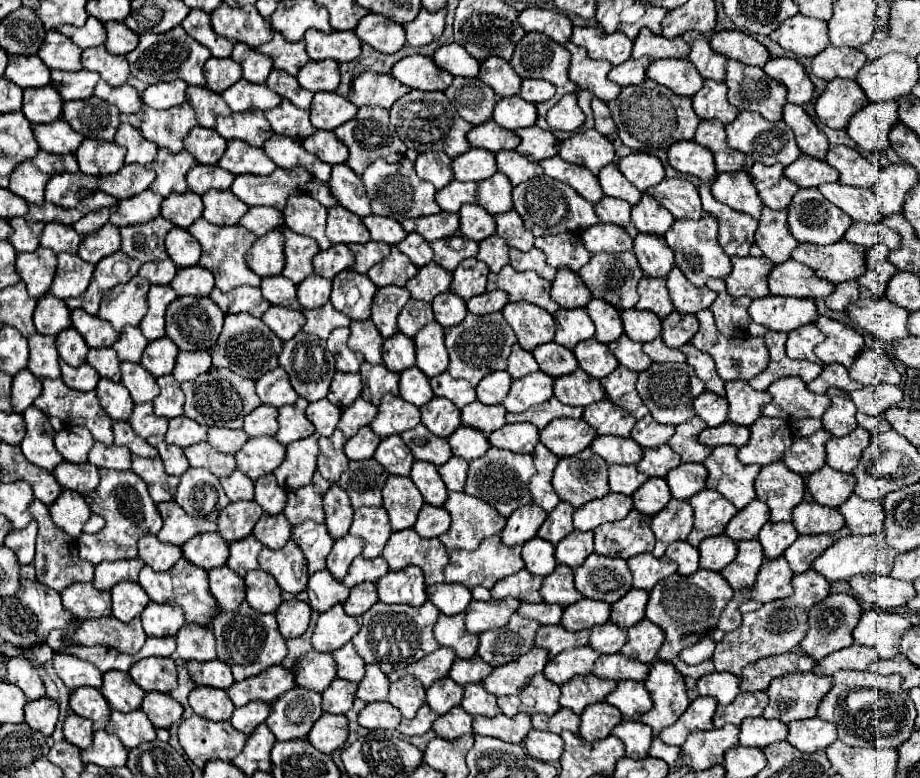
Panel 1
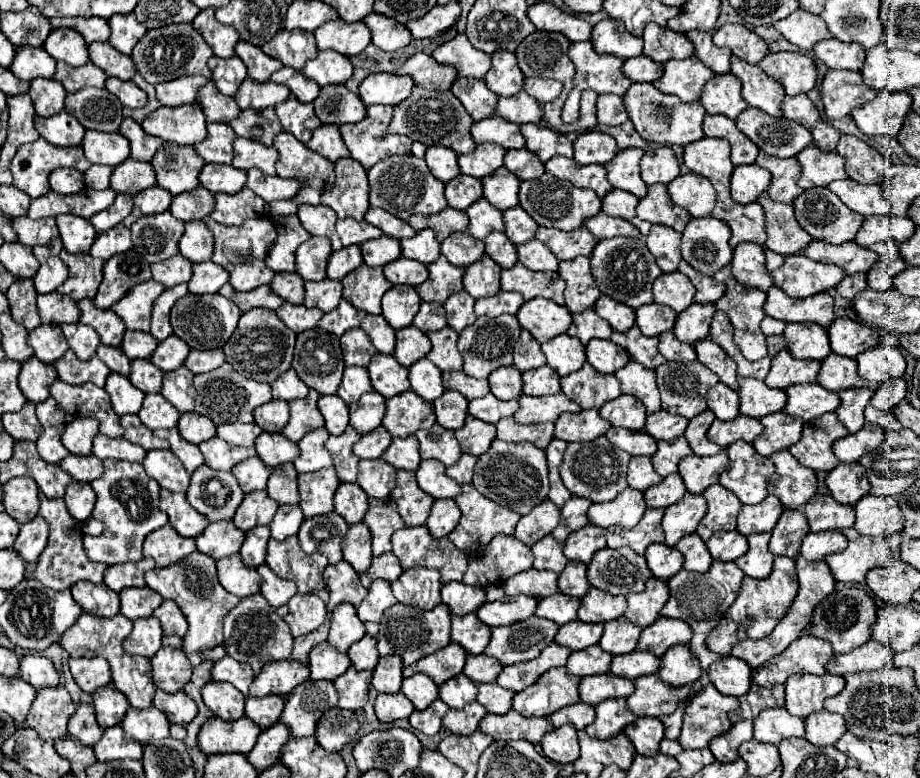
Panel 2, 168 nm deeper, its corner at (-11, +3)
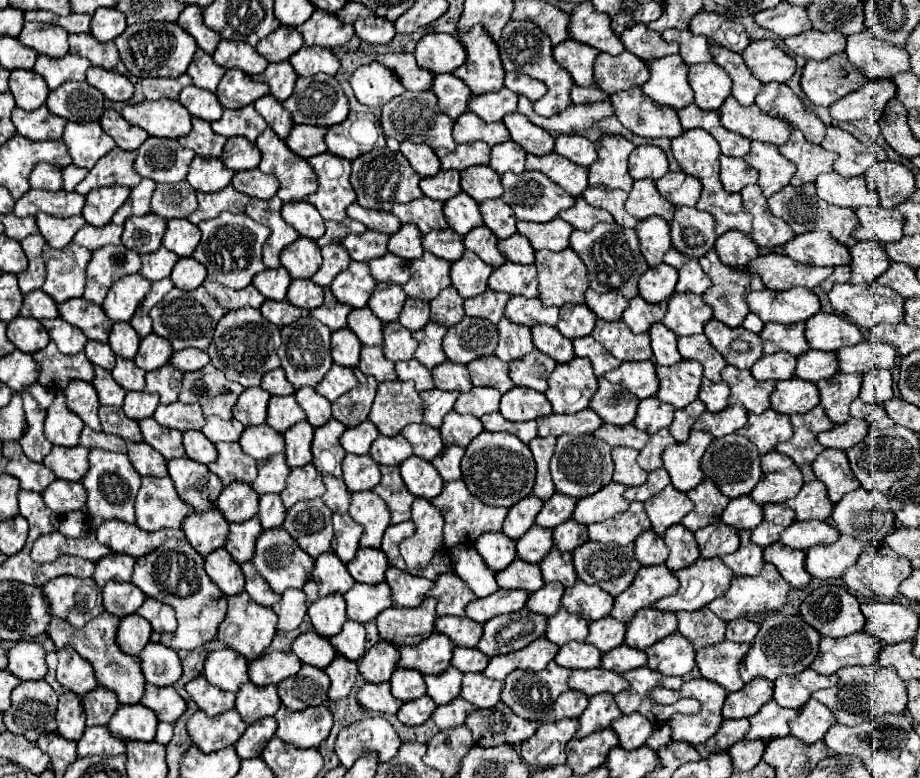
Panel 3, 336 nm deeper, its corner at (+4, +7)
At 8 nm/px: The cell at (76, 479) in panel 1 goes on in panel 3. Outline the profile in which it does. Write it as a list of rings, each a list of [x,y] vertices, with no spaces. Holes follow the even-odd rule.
[[[54,446],[52,452],[44,458],[44,466],[48,466],[56,478],[62,480],[82,480],[88,472],[88,448],[72,446],[72,448],[58,448]]]

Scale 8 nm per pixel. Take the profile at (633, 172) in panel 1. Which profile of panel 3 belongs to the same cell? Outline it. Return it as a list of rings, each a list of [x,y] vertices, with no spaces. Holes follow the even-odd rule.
[[[638,146],[628,160],[628,170],[634,180],[658,180],[668,172],[668,158],[658,146]]]

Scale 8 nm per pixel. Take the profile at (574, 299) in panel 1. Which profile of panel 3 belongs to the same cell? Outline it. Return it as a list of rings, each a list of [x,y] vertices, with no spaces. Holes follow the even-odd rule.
[[[568,248],[560,252],[538,250],[538,298],[544,306],[564,306],[566,302],[582,304],[588,290],[588,274],[580,256]]]

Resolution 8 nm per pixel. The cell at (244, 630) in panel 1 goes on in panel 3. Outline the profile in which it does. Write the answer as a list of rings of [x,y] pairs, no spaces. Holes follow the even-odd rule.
[[[246,592],[234,594],[228,598],[228,614],[226,614],[226,620],[220,624],[218,640],[228,648],[238,650],[248,660],[254,660],[264,652],[264,648],[270,646],[270,642],[276,634],[276,620],[278,618],[272,608],[256,604]]]

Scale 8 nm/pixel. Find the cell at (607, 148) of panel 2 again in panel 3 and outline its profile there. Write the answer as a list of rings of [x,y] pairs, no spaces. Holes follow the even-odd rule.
[[[556,136],[556,144],[554,144],[554,152],[572,160],[574,164],[580,164],[584,168],[592,166],[594,160],[598,158],[596,154],[596,146],[586,138],[586,136]]]

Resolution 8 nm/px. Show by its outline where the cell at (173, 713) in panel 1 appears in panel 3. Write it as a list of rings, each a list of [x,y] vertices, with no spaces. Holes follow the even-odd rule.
[[[146,684],[146,694],[140,700],[140,704],[154,710],[158,720],[164,720],[164,722],[176,722],[186,712],[184,698],[172,686],[158,688],[158,686]]]

